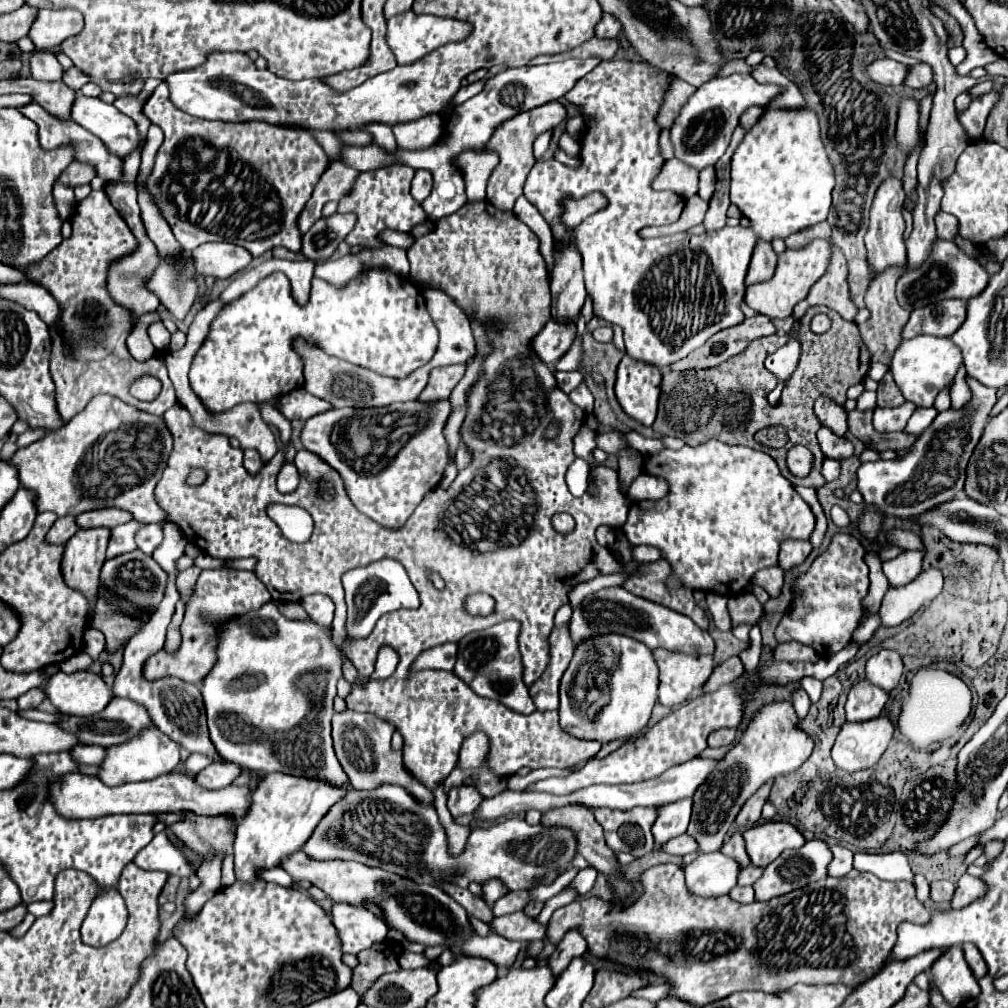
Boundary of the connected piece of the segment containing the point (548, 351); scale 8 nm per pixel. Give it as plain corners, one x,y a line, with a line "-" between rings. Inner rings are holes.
549,321
543,327
543,331
533,339
531,347
545,365
553,367
569,351
575,337
577,337
577,325
571,325
571,329
567,329
567,325

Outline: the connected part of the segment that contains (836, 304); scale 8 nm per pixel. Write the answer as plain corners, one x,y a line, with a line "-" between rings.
835,245
833,257
829,261
827,273
811,287
809,295
795,305
793,319
803,317
805,311
813,305
825,305
829,309
835,309
841,317
847,321
853,321
857,307
849,299
849,287
847,287
847,261
843,253
839,253
839,247

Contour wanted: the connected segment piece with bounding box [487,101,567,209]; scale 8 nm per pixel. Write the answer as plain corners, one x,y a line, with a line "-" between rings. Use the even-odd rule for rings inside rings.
553,101
553,103
547,103
547,105
541,105
537,109
531,109
531,111
525,111
525,113
519,113
517,117
513,117
511,121
505,121
503,125
499,125
499,129
493,133
491,141
487,143
487,151
497,151
499,153
499,165
495,167
495,173
491,175
489,179
489,185
487,185
487,201
491,205
495,205
497,209
513,209
515,201
519,195
523,195
523,185
525,185
525,179
531,171
531,167
535,165
535,157
533,157
533,141
557,127
563,119
567,119
567,109
565,105
561,105
559,101

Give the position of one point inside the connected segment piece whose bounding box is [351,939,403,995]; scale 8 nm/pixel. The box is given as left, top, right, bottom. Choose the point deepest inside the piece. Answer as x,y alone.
381,958

